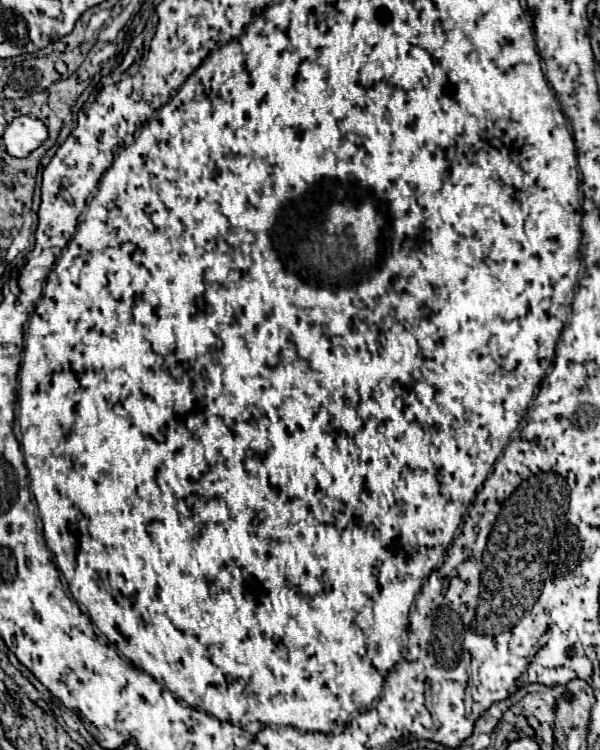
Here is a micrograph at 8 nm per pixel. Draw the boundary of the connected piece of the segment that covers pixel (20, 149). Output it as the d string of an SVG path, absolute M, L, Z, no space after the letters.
M20 115L6 127L2 139L12 157L26 157L48 139L48 129L40 119Z

